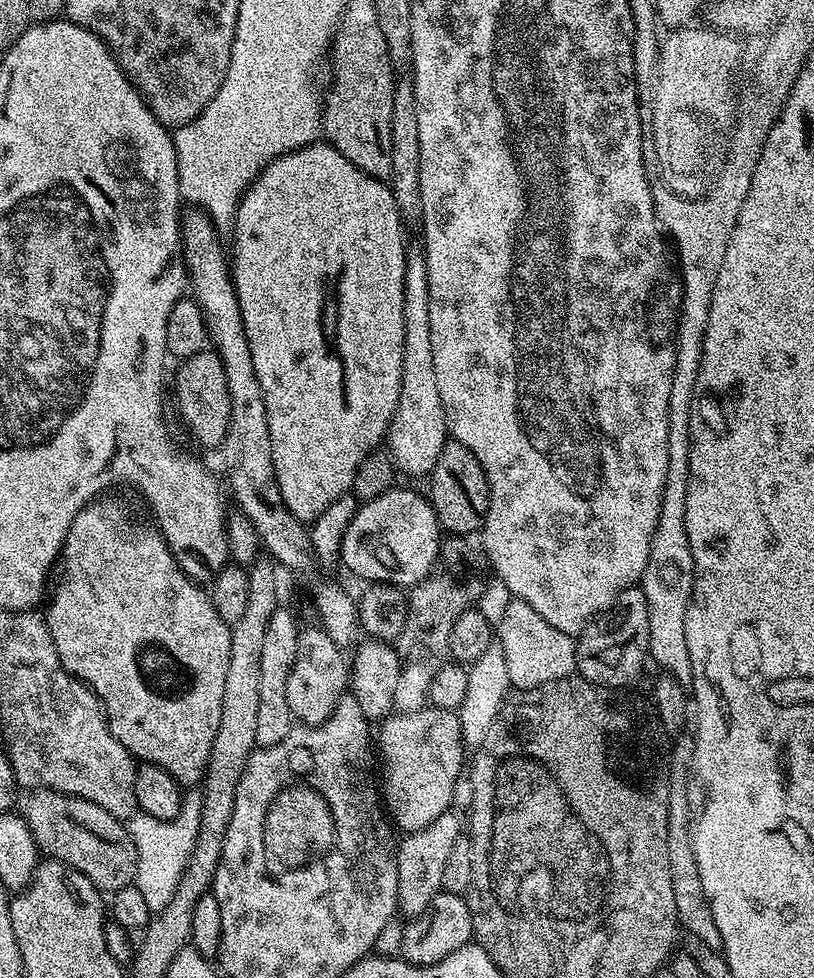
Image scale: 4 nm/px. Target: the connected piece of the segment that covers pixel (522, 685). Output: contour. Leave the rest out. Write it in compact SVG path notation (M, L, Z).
M511 599L506 614L496 630L498 643L506 656L506 670L510 675L510 686L524 691L543 684L571 676L576 669L576 644L573 637L555 630L529 603Z

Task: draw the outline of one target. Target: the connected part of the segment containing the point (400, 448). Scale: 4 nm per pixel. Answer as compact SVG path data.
M409 251L404 275L404 353L402 354L402 386L398 406L386 437L386 451L397 473L427 477L432 471L442 446L448 443L448 416L438 394L438 374L434 374L434 350L430 342L430 290L423 251Z

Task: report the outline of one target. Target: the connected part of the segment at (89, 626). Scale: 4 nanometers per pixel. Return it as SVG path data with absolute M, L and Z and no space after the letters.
M97 498L81 510L66 534L64 545L60 547L58 567L55 569L54 583L50 588L52 601L48 604L48 612L46 611L48 629L54 638L58 658L69 676L75 676L77 680L88 685L100 701L110 734L114 734L114 738L122 742L122 746L126 746L128 753L137 761L156 764L169 772L181 786L196 786L204 779L210 758L210 746L214 746L214 734L218 734L218 718L222 718L222 690L226 690L226 666L230 666L232 634L229 625L225 624L224 619L214 610L211 595L205 589L203 592L200 589L203 587L197 581L191 580L178 566L178 562L172 557L172 549L168 547L168 542L159 527L151 523L139 524L138 521L132 520L126 505L119 504L116 500L104 499L108 498Z

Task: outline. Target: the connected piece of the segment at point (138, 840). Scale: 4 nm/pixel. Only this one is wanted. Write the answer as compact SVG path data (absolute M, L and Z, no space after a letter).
M196 790L189 792L192 793L184 796L184 805L173 820L154 818L137 811L126 824L130 838L138 850L138 870L134 883L138 890L142 890L142 898L153 914L161 912L169 904L170 898L174 898L174 890L178 890L182 870L186 870L186 862L194 850L198 828L202 826L203 795Z

